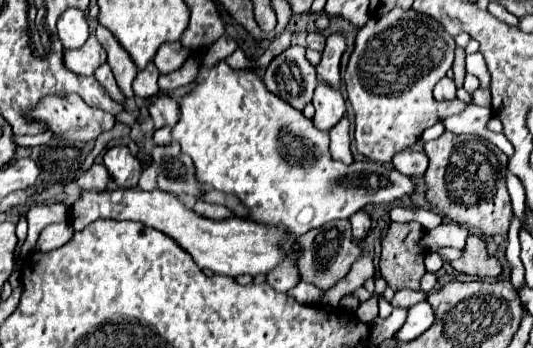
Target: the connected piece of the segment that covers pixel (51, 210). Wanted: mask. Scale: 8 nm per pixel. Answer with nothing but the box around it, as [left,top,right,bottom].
[22,203,68,255]

